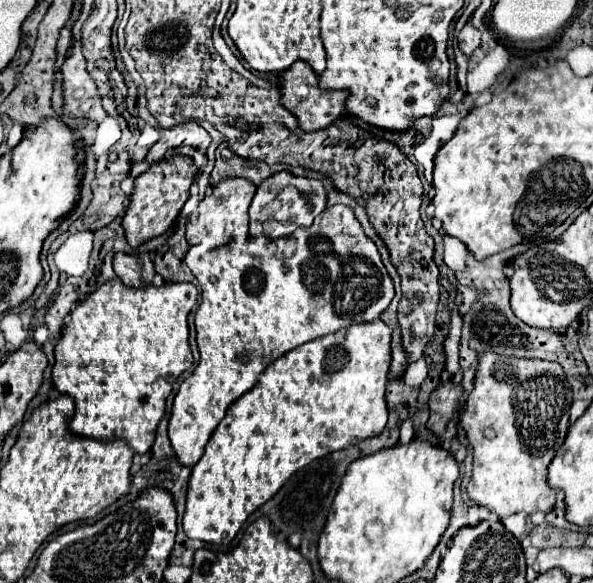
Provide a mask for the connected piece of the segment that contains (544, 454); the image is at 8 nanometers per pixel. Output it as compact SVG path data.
M485 353L479 359L475 389L467 397L467 411L461 415L461 425L467 431L475 455L473 475L467 485L467 493L473 503L487 507L501 519L515 513L547 513L555 507L557 491L547 485L547 467L567 437L571 401L571 385L557 363L517 359L497 353Z

